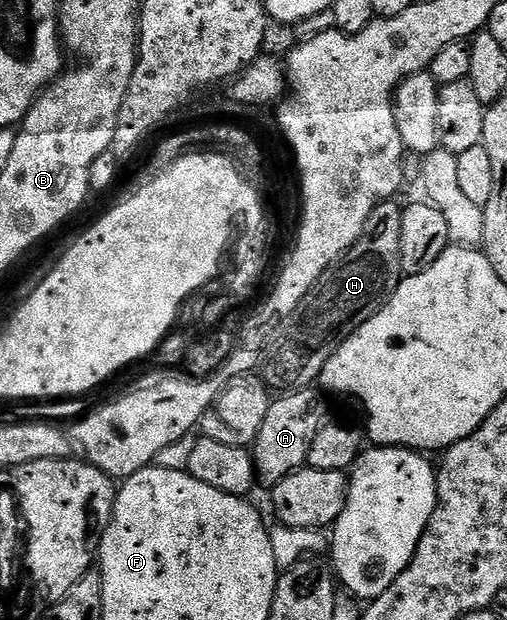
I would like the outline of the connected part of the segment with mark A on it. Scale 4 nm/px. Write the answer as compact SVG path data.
M315 387L284 392L282 395L276 396L272 400L269 411L265 411L265 423L261 423L261 431L257 431L257 439L253 446L255 476L260 486L273 487L281 479L285 479L289 474L306 466L309 446L313 444L313 438L317 436L319 428L325 424L323 401L319 398L318 392L320 393L320 390Z

